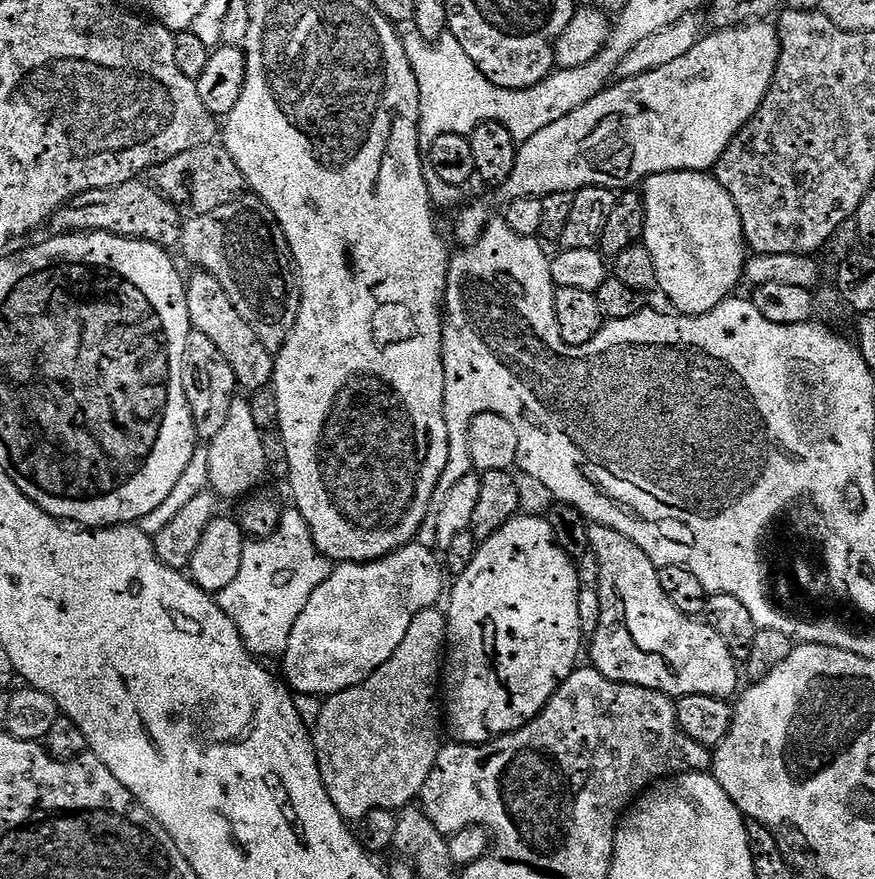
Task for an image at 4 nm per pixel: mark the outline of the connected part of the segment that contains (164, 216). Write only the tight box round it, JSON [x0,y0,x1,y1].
[50,182,182,246]

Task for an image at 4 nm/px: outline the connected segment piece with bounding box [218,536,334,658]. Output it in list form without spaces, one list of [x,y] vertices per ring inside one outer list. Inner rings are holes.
[[[269,536],[264,539],[253,539],[250,543],[253,544],[243,545],[242,548],[245,553],[244,567],[235,565],[230,586],[226,586],[223,592],[219,593],[218,603],[224,613],[236,623],[236,628],[244,639],[244,645],[253,656],[279,657],[284,651],[290,630],[298,614],[306,606],[310,594],[314,594],[316,587],[333,572],[334,568],[332,564],[326,568],[320,568],[320,564],[316,564],[316,568],[312,568],[312,556],[308,556],[308,548],[304,548],[304,544],[294,544],[292,540],[273,540]]]

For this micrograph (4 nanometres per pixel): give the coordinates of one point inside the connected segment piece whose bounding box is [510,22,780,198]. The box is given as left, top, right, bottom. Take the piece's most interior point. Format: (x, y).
(680, 118)

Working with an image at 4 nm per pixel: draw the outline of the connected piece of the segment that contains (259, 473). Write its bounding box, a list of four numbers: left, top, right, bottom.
[207,399,270,501]

